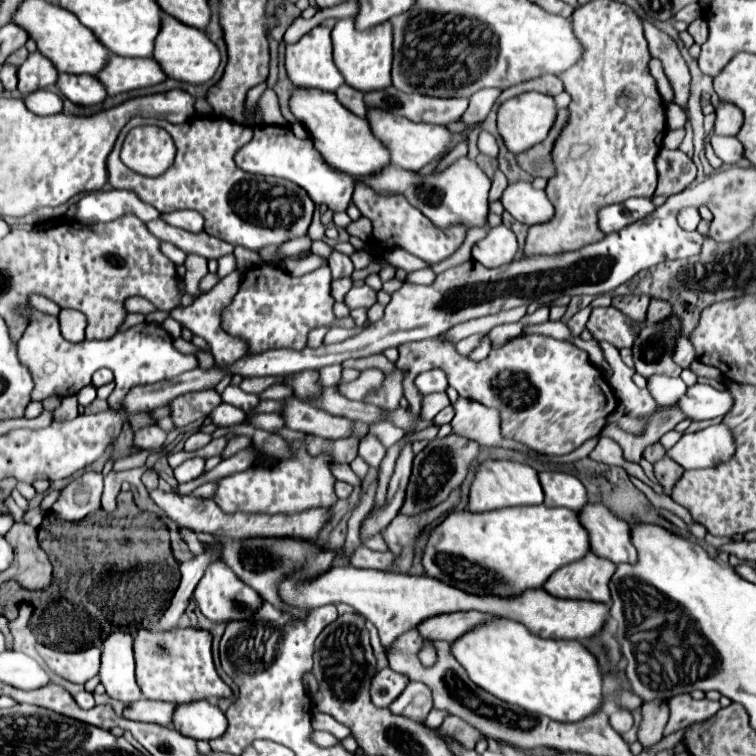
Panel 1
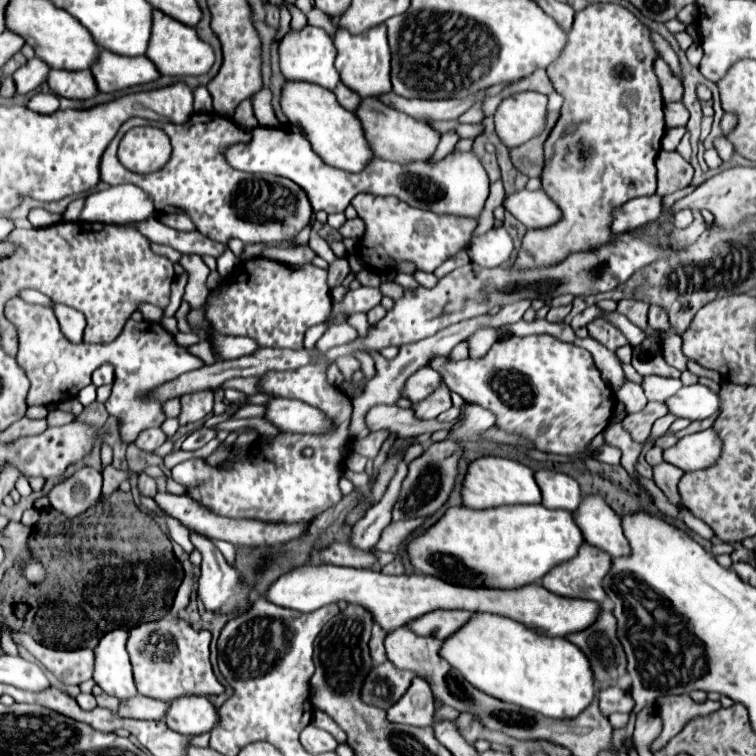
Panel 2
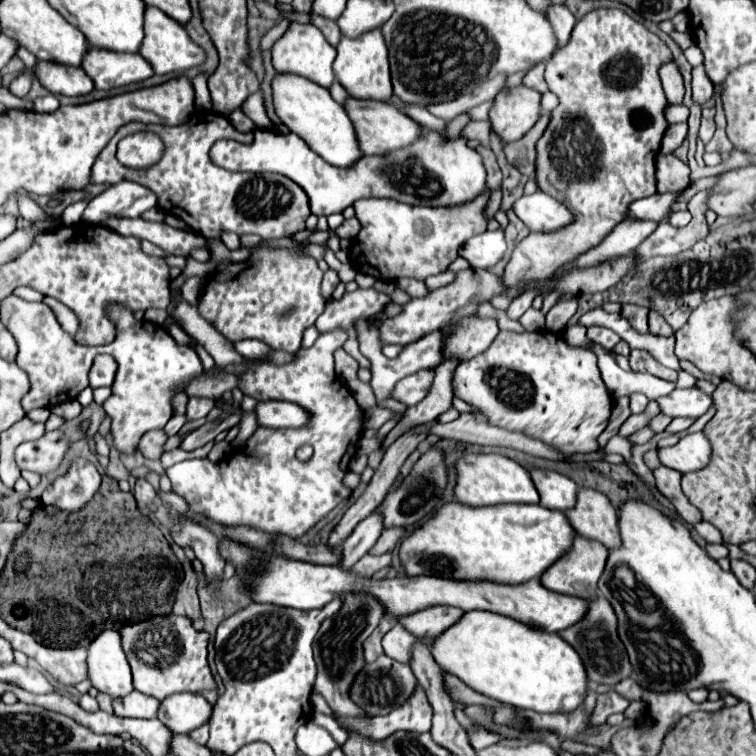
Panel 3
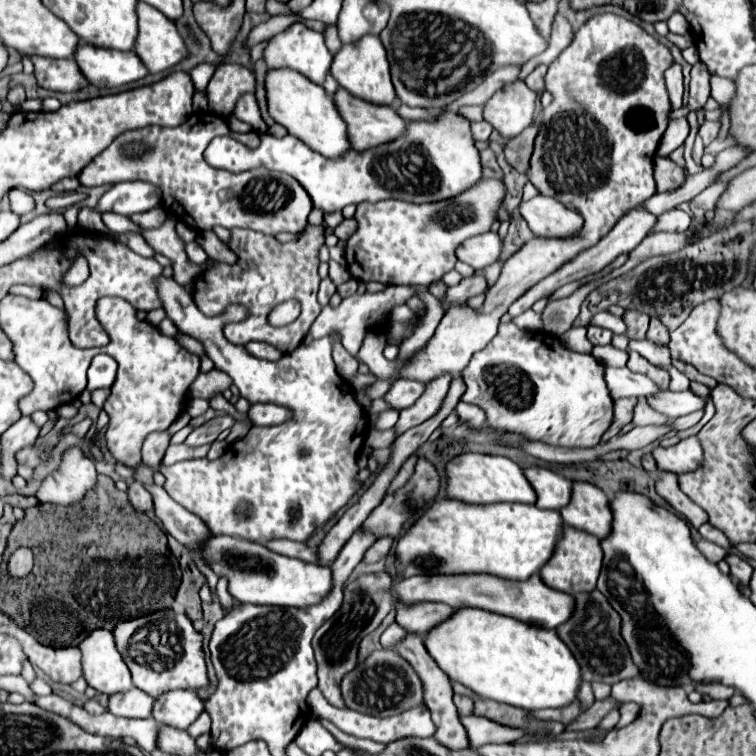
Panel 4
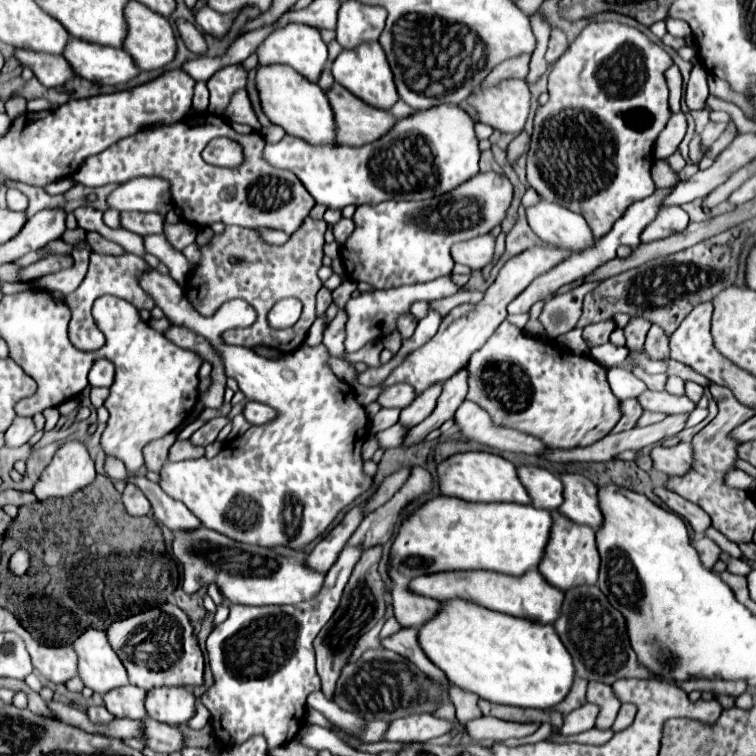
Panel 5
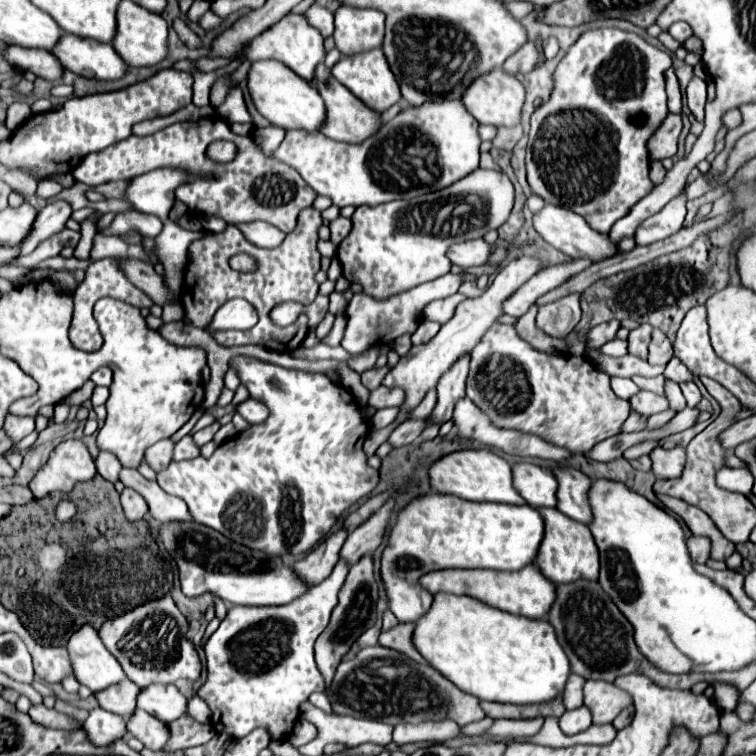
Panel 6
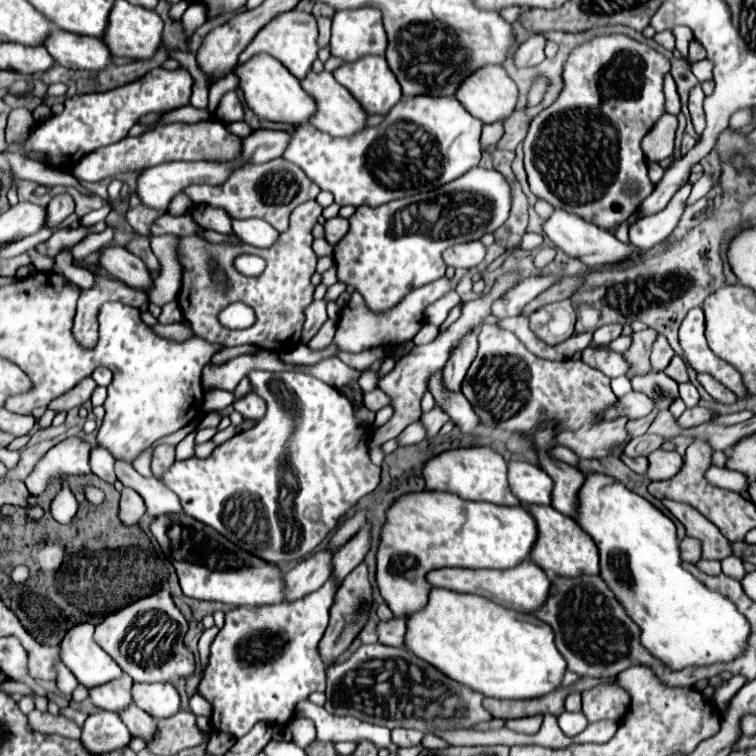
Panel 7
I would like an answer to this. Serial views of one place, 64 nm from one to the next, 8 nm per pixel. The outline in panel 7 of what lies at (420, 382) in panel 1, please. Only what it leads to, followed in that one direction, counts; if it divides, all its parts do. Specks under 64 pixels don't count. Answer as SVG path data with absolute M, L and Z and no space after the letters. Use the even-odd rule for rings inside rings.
M380 388L364 394L364 406L366 406L368 410L372 410L372 412L378 412L380 408L384 408L384 406L388 406L388 404L392 404L392 398L390 398L384 390L380 390Z

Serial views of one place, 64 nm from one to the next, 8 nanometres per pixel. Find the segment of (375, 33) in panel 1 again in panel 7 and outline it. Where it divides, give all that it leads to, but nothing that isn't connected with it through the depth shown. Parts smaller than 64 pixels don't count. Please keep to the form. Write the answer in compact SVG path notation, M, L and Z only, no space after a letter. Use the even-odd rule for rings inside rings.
M362 56L336 68L334 78L354 94L368 114L386 114L402 98L400 84L384 56Z

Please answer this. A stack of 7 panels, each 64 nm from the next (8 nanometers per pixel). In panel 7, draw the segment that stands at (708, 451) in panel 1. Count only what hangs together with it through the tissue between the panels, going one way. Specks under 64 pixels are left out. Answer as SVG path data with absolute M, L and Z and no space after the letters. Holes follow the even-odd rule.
M654 450L650 456L650 468L648 468L648 478L650 480L668 480L672 476L676 476L684 464L682 456L674 450L674 452L666 452L666 450Z

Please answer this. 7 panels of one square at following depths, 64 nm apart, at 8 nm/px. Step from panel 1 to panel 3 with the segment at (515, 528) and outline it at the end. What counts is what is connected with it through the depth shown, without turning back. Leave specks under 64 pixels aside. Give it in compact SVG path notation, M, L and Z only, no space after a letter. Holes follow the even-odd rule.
M460 502L444 504L436 516L432 516L422 528L412 532L400 544L400 560L406 574L430 574L450 580L484 580L494 584L524 584L532 578L540 578L556 560L560 560L576 538L576 530L560 510L548 510L540 504L500 504L472 508Z

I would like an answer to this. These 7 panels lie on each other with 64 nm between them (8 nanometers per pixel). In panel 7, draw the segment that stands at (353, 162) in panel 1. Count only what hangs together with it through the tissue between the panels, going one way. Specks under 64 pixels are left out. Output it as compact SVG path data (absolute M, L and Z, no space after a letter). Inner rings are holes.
M264 54L254 56L246 64L238 66L236 68L236 74L240 78L240 88L244 90L244 96L246 96L248 106L262 120L298 126L298 124L308 124L310 118L318 110L316 100L308 92L304 92L304 88L300 86L300 80L296 76L292 76L288 72L288 68L284 68L284 64L280 64L272 56L264 56Z

